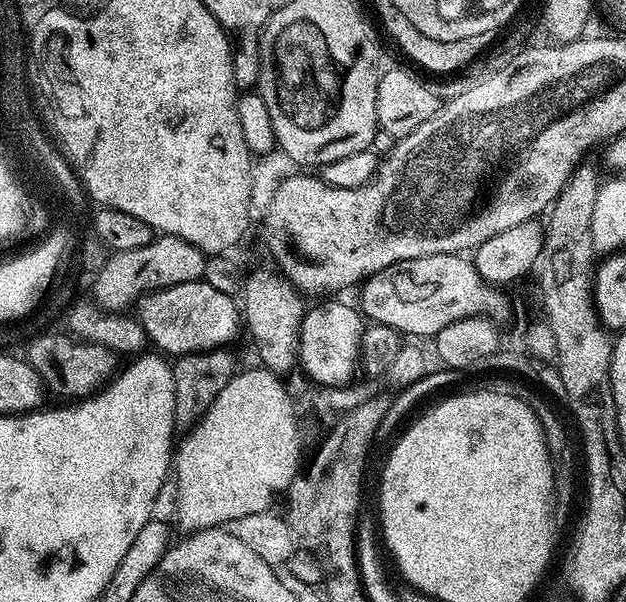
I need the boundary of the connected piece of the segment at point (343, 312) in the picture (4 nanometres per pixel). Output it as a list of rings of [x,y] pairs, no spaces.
[[[325,301],[304,312],[297,357],[314,384],[344,386],[352,380],[364,328],[362,314],[341,301]]]

